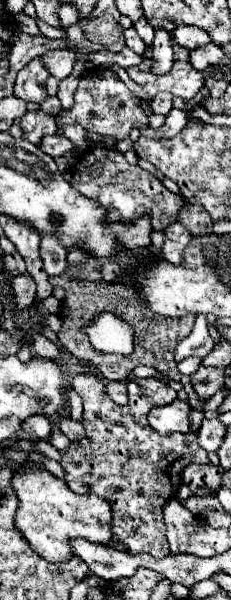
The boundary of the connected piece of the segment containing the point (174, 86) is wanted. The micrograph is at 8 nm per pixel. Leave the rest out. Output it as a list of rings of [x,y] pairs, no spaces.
[[[173,45],[173,51],[175,51],[173,69],[167,75],[161,75],[148,83],[154,83],[158,92],[171,93],[175,97],[191,101],[191,99],[195,99],[195,95],[203,87],[203,73],[197,71],[191,65],[191,61],[187,61],[189,49]]]

